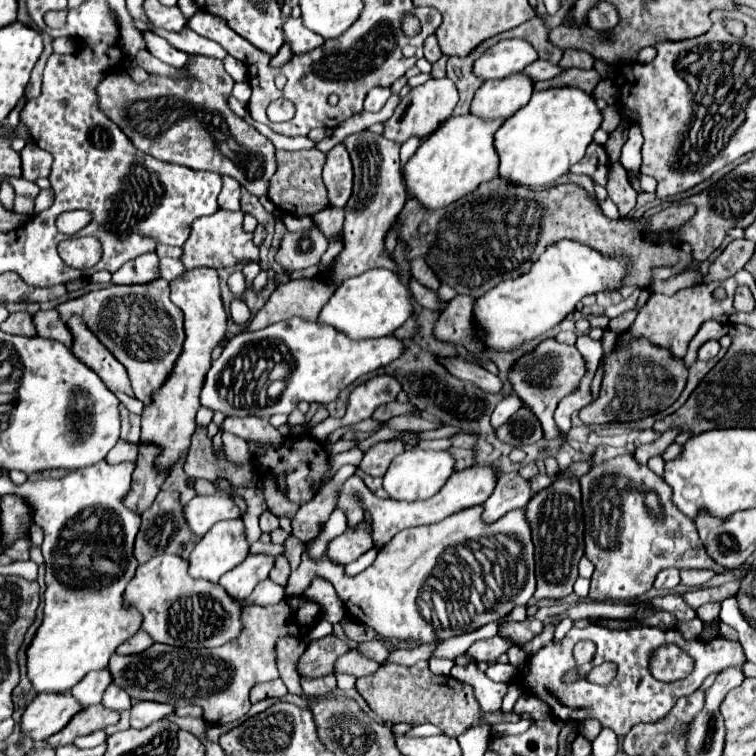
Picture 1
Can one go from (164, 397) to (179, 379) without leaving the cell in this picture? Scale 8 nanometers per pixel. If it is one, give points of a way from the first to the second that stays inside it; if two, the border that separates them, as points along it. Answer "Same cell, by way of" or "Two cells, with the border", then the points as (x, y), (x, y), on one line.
Same cell, by way of (170, 388)

